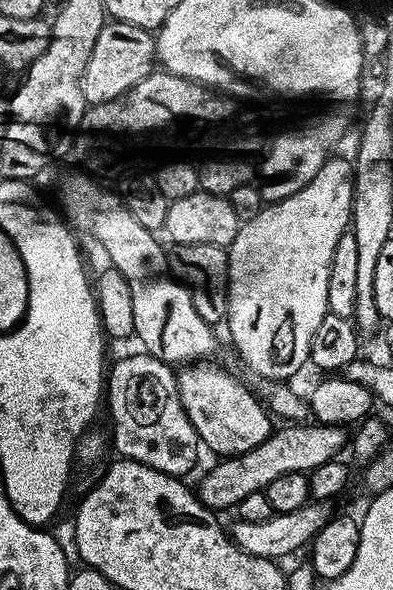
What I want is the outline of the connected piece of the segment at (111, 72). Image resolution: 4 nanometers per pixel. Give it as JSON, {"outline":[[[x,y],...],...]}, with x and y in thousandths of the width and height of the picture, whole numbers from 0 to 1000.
{"outline":[[[267,36],[260,54],[249,54],[249,68],[239,68],[239,85],[216,127],[209,129],[206,146],[219,173],[247,180],[308,166],[323,153],[341,149],[341,142],[389,124],[397,110],[397,68],[389,53],[318,37]]]}

